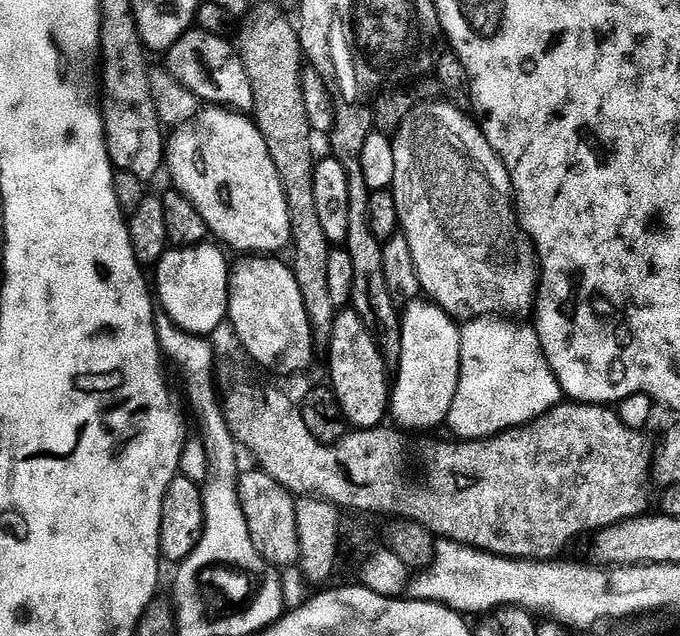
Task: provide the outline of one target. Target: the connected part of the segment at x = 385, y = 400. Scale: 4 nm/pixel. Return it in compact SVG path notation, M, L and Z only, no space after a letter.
M340 310L330 333L332 345L328 348L328 368L332 371L330 387L353 429L379 428L389 415L390 365L366 322L355 310Z

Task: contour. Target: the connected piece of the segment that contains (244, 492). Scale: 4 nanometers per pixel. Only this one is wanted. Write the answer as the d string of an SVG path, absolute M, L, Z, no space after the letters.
M259 470L239 473L237 482L238 502L242 514L249 526L250 538L253 539L254 552L262 559L269 560L269 565L283 570L295 565L300 559L298 526L296 525L297 497L282 486L270 474Z

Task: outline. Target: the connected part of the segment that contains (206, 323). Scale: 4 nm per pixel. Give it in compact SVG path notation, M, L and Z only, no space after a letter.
M212 242L195 244L193 248L172 246L154 265L154 288L158 293L159 307L169 319L187 332L211 334L220 323L228 320L230 260L228 264L227 258L215 246Z

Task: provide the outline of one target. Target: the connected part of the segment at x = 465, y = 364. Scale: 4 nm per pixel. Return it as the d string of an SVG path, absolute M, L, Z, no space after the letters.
M472 318L467 321L468 325L460 328L461 338L461 362L460 362L460 381L457 386L457 396L453 400L453 406L449 411L446 421L447 427L452 427L453 437L461 441L466 440L484 440L488 436L497 436L499 432L506 431L507 428L517 428L520 424L528 424L531 420L537 420L543 412L550 411L561 403L562 393L560 383L557 382L556 376L552 373L552 368L548 365L548 359L544 356L544 347L540 344L540 335L536 332L535 327L519 328L516 324L507 324L504 318Z

